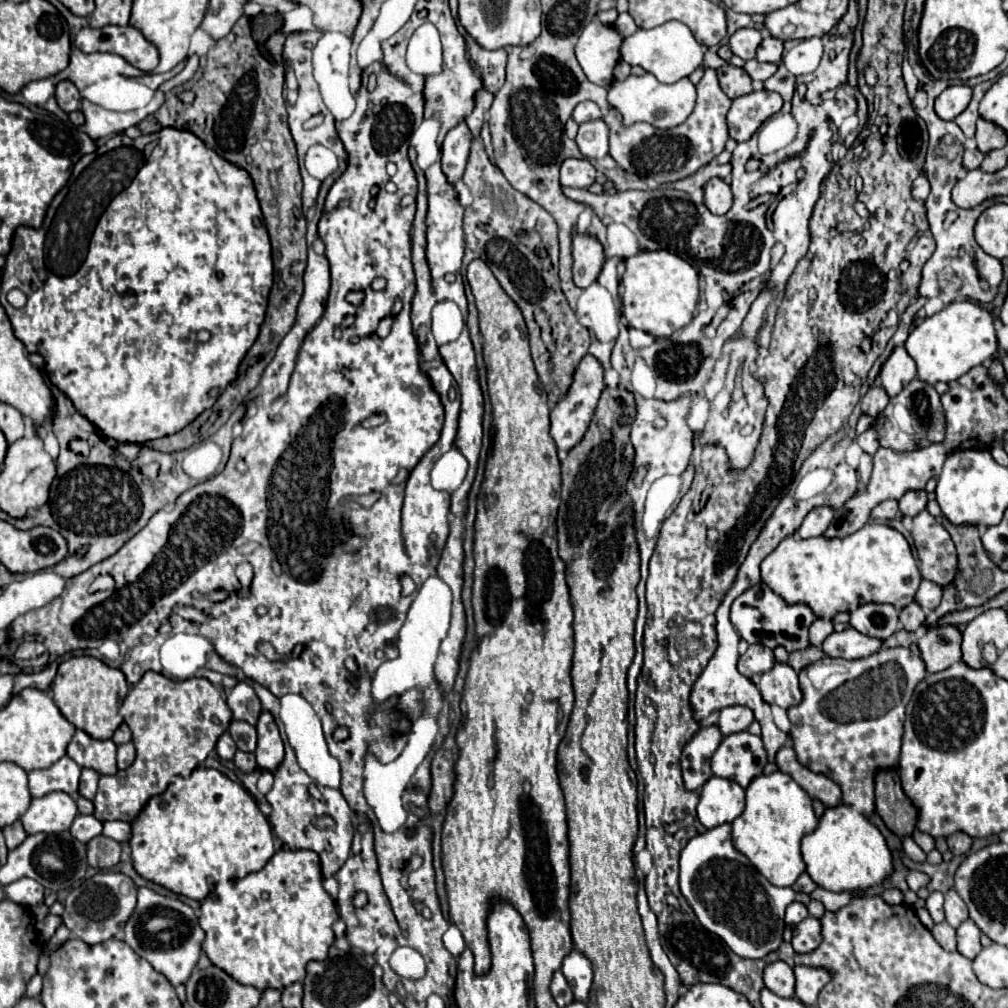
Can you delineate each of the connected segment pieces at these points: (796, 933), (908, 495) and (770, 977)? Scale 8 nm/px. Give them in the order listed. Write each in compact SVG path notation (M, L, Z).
M805 918L793 928L791 946L795 952L811 952L821 942L821 926L817 918Z
M909 490L899 500L899 510L903 516L917 516L927 506L927 492L925 490Z
M783 960L771 962L763 970L763 980L767 988L773 988L777 996L793 996L795 994L795 976L793 968Z

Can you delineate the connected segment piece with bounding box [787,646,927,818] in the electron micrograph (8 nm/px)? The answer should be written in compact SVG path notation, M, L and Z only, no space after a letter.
M881 648L879 652L861 658L861 660L843 660L825 656L817 664L841 664L845 666L845 682L837 690L817 690L807 670L799 672L799 688L803 692L803 700L797 706L787 708L787 716L791 720L789 738L793 740L793 748L801 766L807 766L811 772L829 776L841 788L841 802L845 806L855 808L863 816L871 816L875 812L875 776L879 770L889 770L899 764L899 750L903 738L903 720L905 706L911 700L915 686L925 678L925 664L921 656L913 656L909 648Z

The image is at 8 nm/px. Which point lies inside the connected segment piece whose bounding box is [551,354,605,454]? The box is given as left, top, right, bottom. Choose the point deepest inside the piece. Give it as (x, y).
(570, 419)

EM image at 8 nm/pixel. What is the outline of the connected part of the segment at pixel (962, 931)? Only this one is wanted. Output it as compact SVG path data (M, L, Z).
M969 918L957 928L957 952L963 954L965 958L973 960L981 952L981 942L979 942L981 930L977 924Z

